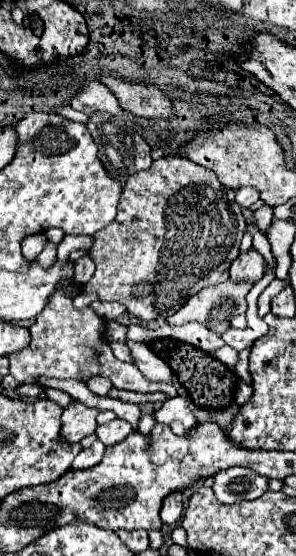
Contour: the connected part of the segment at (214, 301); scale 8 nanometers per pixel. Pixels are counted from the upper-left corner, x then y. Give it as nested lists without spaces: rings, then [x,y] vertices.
[[[231,280],[203,288],[191,296],[181,310],[177,310],[173,316],[167,316],[165,324],[177,326],[183,322],[201,322],[209,330],[223,334],[229,328],[231,318],[245,312],[245,294],[249,288],[251,284],[233,284]]]

